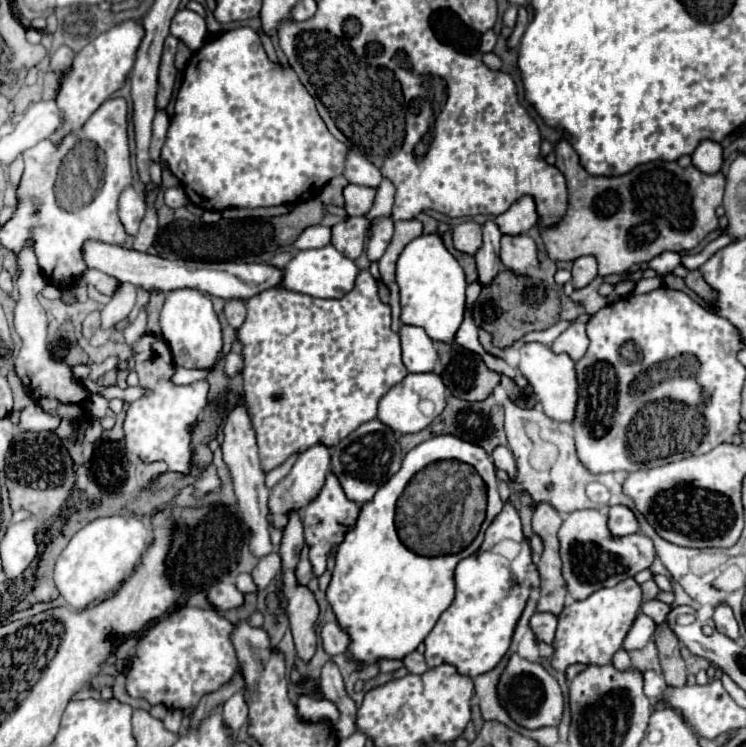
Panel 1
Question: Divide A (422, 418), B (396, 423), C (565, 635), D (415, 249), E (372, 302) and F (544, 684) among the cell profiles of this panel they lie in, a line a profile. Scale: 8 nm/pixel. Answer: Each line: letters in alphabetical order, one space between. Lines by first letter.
A B
C
D
E
F

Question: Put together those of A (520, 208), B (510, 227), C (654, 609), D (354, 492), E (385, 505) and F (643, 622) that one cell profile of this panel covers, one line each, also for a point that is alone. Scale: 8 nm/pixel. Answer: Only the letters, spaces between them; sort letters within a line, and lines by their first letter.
A B
C
D
E
F

